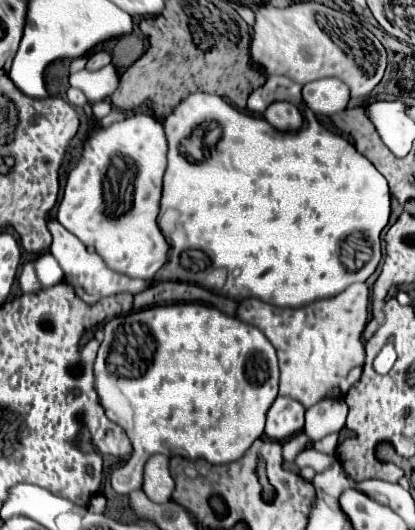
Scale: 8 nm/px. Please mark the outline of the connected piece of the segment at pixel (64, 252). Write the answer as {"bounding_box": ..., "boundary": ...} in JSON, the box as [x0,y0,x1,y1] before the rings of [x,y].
{"bounding_box":[47,219,147,303],"boundary":[[[49,219],[49,221],[47,221],[47,227],[49,227],[51,235],[53,235],[51,255],[57,259],[57,263],[61,265],[61,269],[63,269],[63,273],[65,273],[63,281],[69,283],[69,285],[73,285],[73,289],[77,289],[75,293],[77,293],[83,301],[87,301],[87,303],[97,303],[101,297],[109,297],[109,295],[123,293],[123,291],[135,295],[135,293],[141,293],[141,291],[147,287],[145,281],[141,281],[141,279],[131,279],[131,277],[127,277],[127,275],[121,275],[121,273],[111,271],[111,269],[103,263],[103,259],[101,259],[97,253],[89,253],[89,251],[85,249],[85,245],[83,245],[75,235],[71,235],[63,225],[59,225],[55,219]]]}

